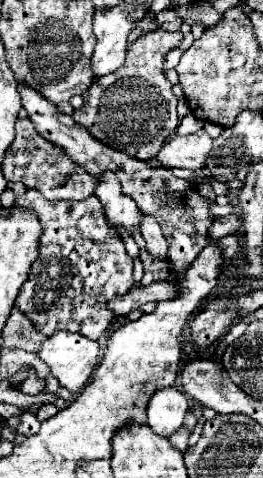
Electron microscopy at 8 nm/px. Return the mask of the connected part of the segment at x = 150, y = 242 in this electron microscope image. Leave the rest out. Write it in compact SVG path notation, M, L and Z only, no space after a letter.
M143 216L143 224L141 224L141 234L147 242L147 252L157 258L157 260L165 260L167 258L167 240L159 228L159 224L155 224L155 220L151 220L149 216Z

